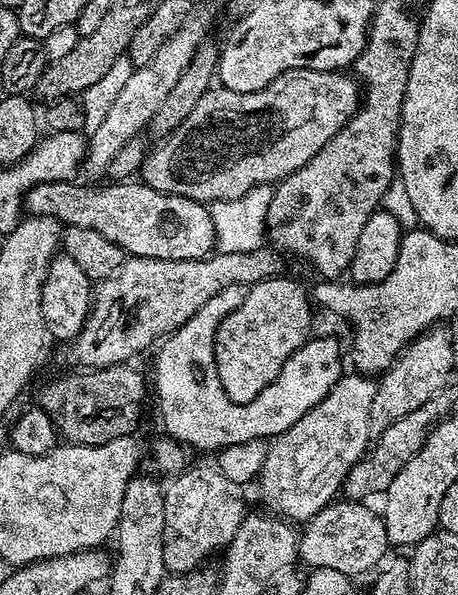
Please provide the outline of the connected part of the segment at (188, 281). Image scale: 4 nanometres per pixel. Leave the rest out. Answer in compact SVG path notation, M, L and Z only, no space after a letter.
M262 246L246 252L217 252L203 260L164 260L163 258L143 258L129 256L121 263L119 270L107 278L96 281L93 289L93 302L89 306L89 316L79 334L68 345L69 356L74 365L82 369L106 368L132 361L132 356L140 354L144 348L152 349L162 338L175 331L191 314L198 312L210 298L215 298L219 290L227 286L247 286L271 280L282 275L285 268L282 253L272 246Z

